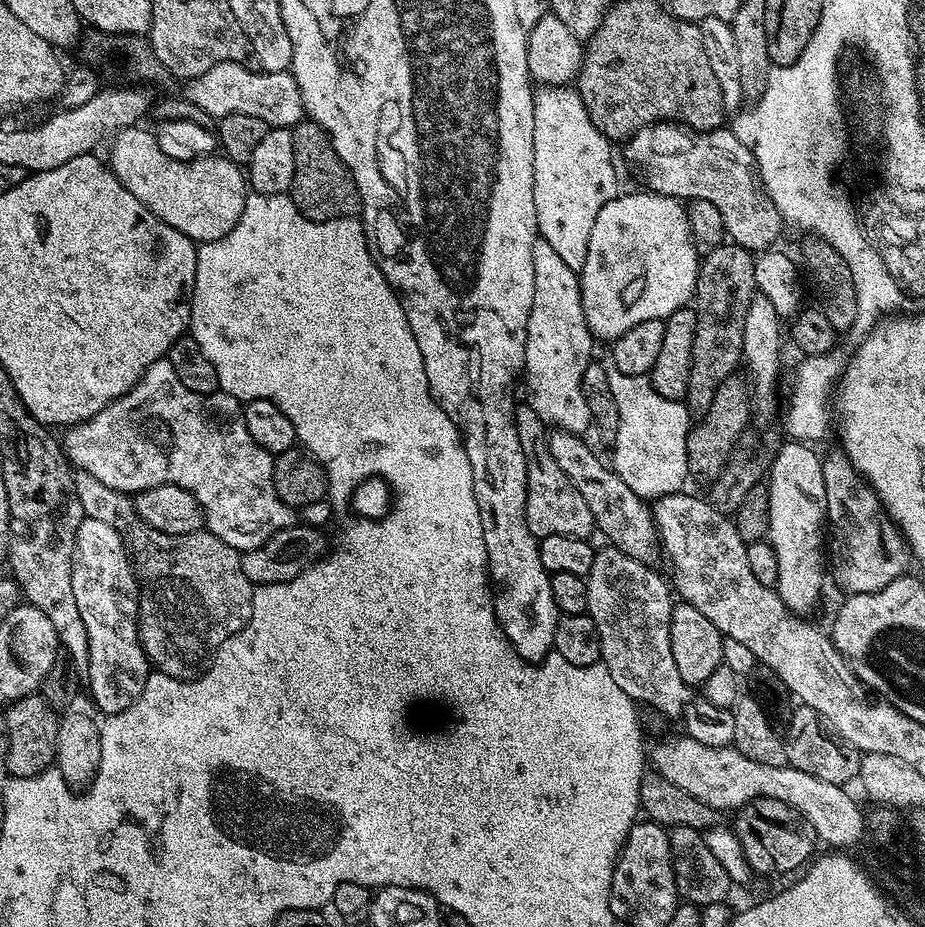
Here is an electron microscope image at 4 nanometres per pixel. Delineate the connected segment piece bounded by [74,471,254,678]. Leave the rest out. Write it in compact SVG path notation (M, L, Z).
M77 471L74 475L74 490L78 490L78 502L82 502L85 517L106 522L106 526L114 526L114 530L118 530L128 547L132 566L136 570L136 579L140 582L140 644L148 655L149 665L155 671L177 678L183 677L187 668L194 667L199 660L207 661L222 646L222 642L226 642L248 625L254 586L242 571L241 553L235 548L226 546L222 538L207 530L181 536L162 534L162 530L154 530L154 526L147 524L136 513L133 497L129 493L114 490L106 486L106 482L98 482L94 474Z

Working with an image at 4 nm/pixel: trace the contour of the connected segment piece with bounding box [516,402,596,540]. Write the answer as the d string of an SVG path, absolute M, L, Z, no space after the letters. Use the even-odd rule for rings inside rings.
M526 402L516 405L516 429L523 438L524 457L528 463L528 493L526 494L526 526L530 534L537 538L543 538L550 534L566 534L574 538L588 540L591 532L594 532L596 523L590 514L590 506L586 506L586 498L578 494L576 486L570 482L554 460L554 454L548 449L547 443L542 442L536 436L536 428L543 429L545 422L535 410Z

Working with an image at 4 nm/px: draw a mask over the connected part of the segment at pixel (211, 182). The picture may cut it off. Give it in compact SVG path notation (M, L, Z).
M144 126L119 129L114 139L110 159L112 173L130 194L134 194L134 198L138 198L138 202L142 202L142 206L162 218L166 226L174 226L174 230L200 244L222 238L234 230L250 195L250 185L241 165L223 154L179 160L163 152L159 142Z

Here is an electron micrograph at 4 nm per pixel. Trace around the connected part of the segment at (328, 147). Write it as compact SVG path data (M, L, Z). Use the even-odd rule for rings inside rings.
M307 118L300 121L291 129L294 142L294 182L290 189L292 201L298 206L298 210L306 218L311 220L337 220L347 216L356 216L361 211L360 191L342 158L338 158L338 150L330 142L326 130Z

